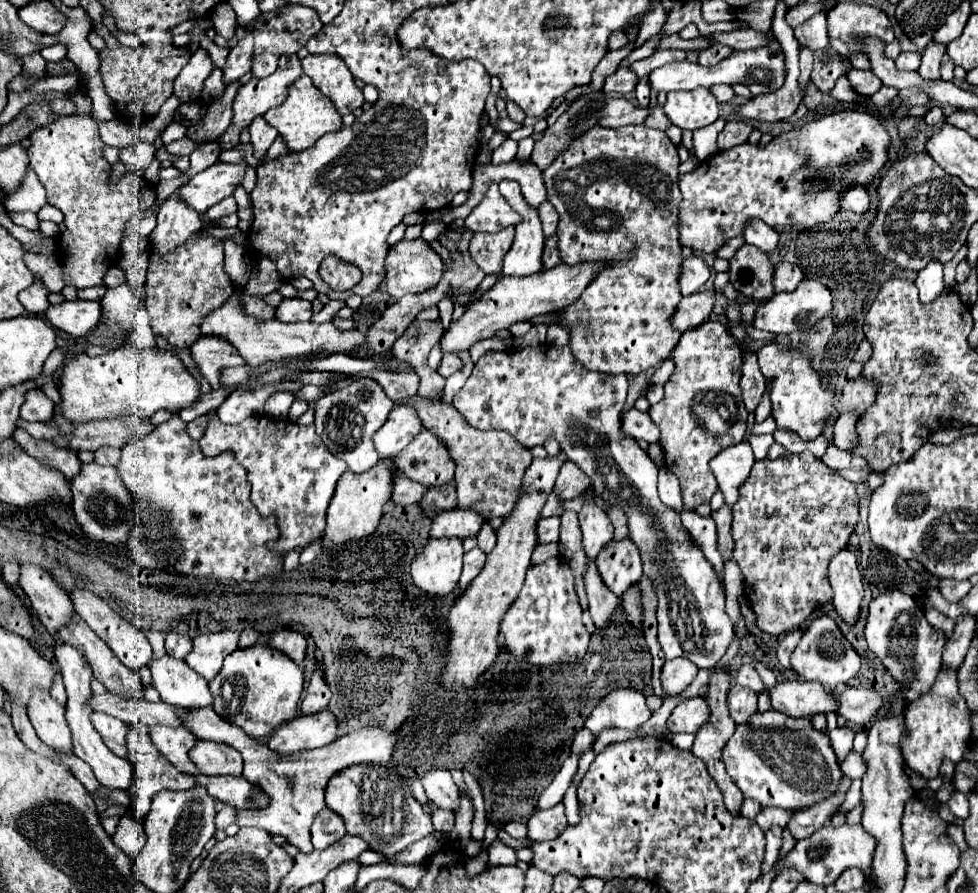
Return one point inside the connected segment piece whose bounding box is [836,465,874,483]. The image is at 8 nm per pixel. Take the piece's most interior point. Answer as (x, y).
(857, 475)

